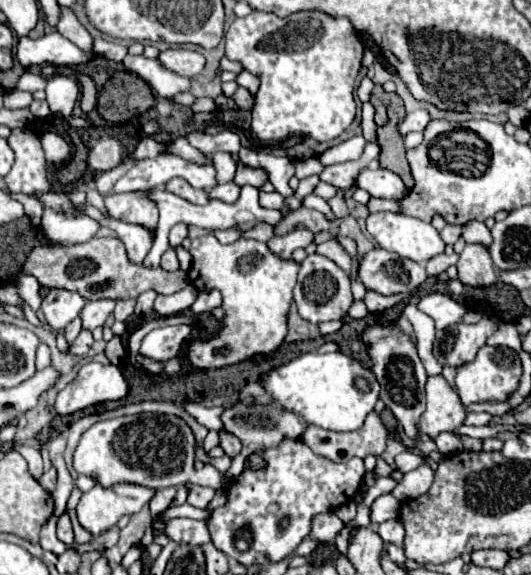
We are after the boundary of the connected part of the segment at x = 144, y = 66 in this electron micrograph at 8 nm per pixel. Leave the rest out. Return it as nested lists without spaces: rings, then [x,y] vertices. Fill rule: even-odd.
[[[126,56],[124,66],[146,80],[162,98],[172,98],[178,92],[190,90],[190,80],[168,70],[158,58],[150,60],[144,56]]]

